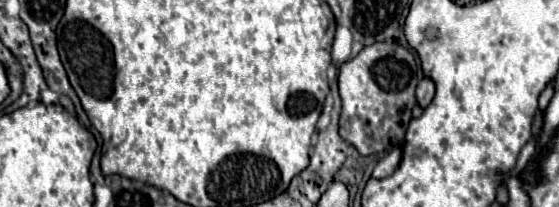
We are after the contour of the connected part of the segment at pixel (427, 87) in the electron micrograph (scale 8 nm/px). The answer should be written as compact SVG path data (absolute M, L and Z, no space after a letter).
M422 78L422 82L420 82L418 88L416 88L416 98L418 98L418 104L420 104L422 108L426 108L426 106L432 102L434 90L436 90L434 82L432 82L430 78Z

